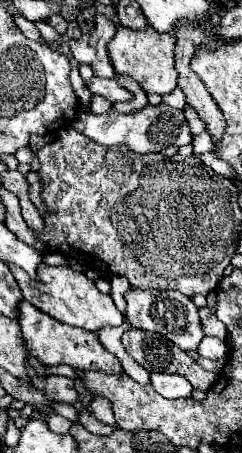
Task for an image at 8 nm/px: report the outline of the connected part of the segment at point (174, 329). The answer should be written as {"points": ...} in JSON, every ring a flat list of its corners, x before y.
{"points":[[130,288,124,294,124,300,128,302,126,308,126,320,134,328,150,330,168,336,176,346,188,350,196,350,200,340,204,338,204,332,200,328,200,318,198,318,198,308,190,300,190,296,176,292,176,290,136,290]]}

